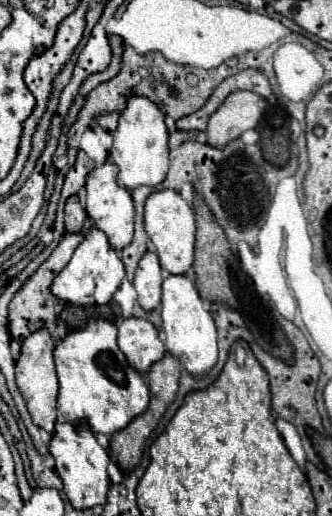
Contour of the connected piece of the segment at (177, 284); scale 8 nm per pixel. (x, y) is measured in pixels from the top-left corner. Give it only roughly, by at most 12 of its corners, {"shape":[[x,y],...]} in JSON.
{"shape":[[187,275],[163,281],[167,353],[189,375],[217,363],[217,329]]}

